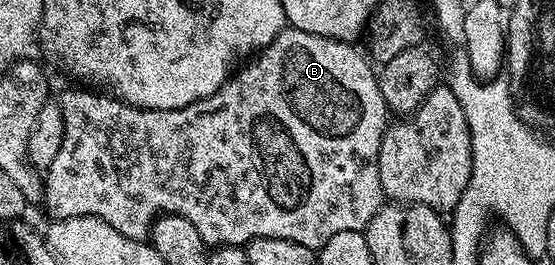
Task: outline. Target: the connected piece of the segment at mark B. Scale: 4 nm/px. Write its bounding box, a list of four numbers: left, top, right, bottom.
[44,26,388,249]

